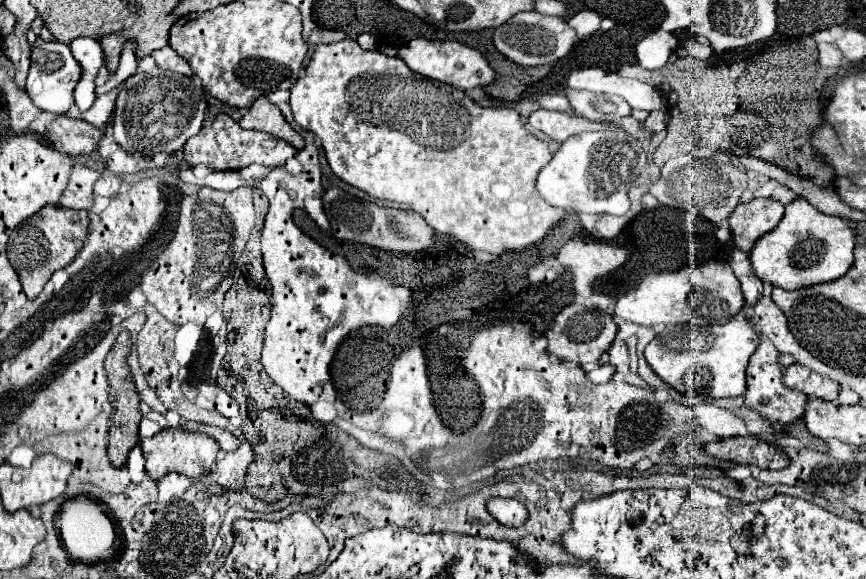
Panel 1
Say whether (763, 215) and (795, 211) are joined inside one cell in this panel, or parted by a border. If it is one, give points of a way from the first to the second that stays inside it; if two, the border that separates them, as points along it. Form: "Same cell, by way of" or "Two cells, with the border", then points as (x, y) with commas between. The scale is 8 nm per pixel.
Two cells, with the border (749, 254), (754, 249), (757, 241), (762, 239), (762, 236), (778, 227), (780, 220), (784, 217), (785, 207)

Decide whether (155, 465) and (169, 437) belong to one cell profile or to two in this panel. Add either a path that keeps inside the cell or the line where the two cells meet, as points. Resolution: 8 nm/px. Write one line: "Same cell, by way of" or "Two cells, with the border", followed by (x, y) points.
Same cell, by way of (167, 451)

